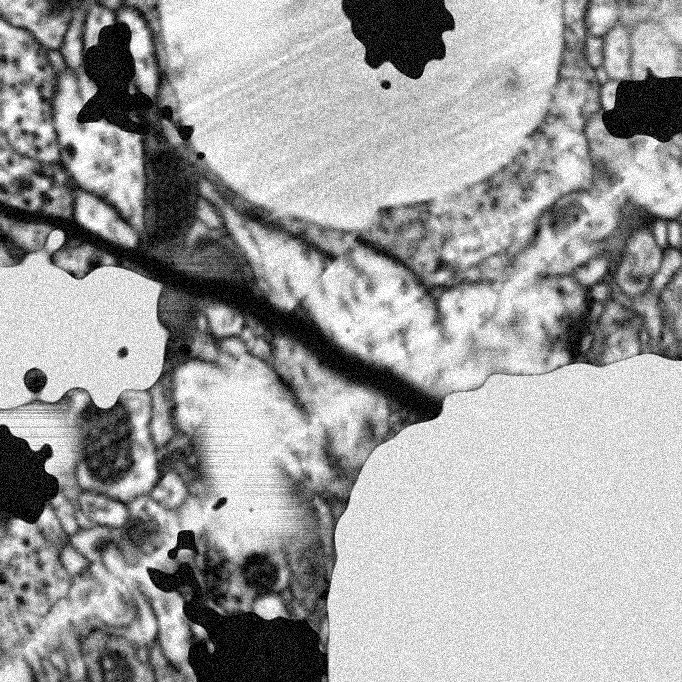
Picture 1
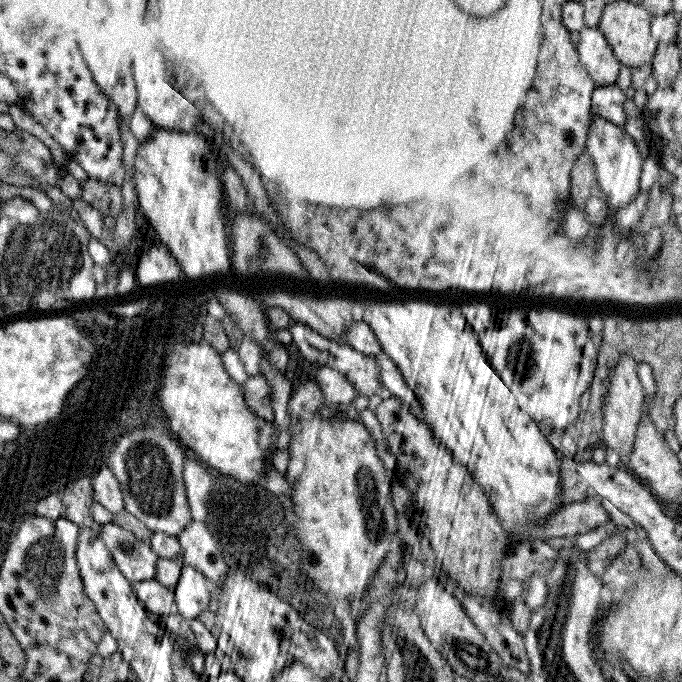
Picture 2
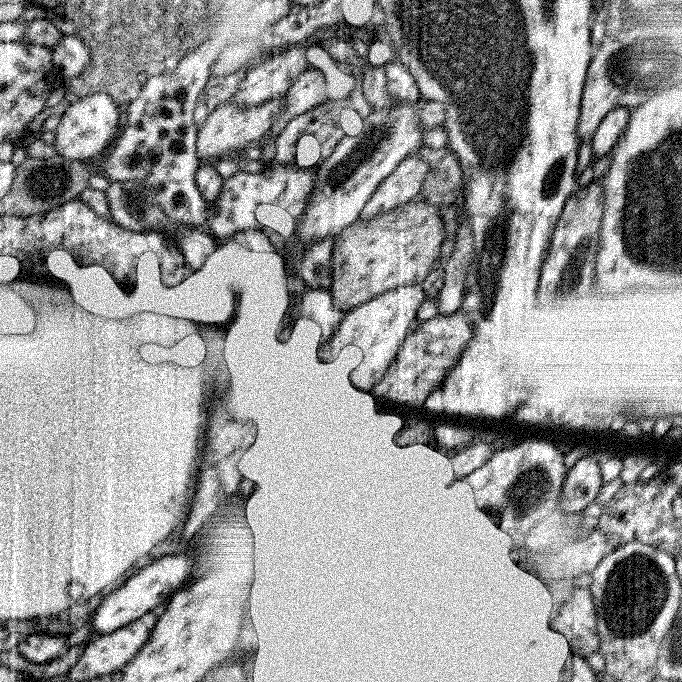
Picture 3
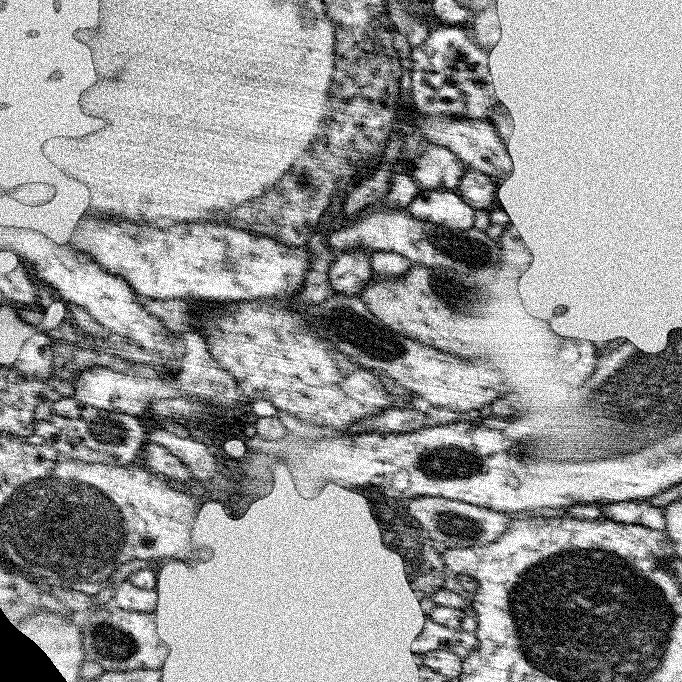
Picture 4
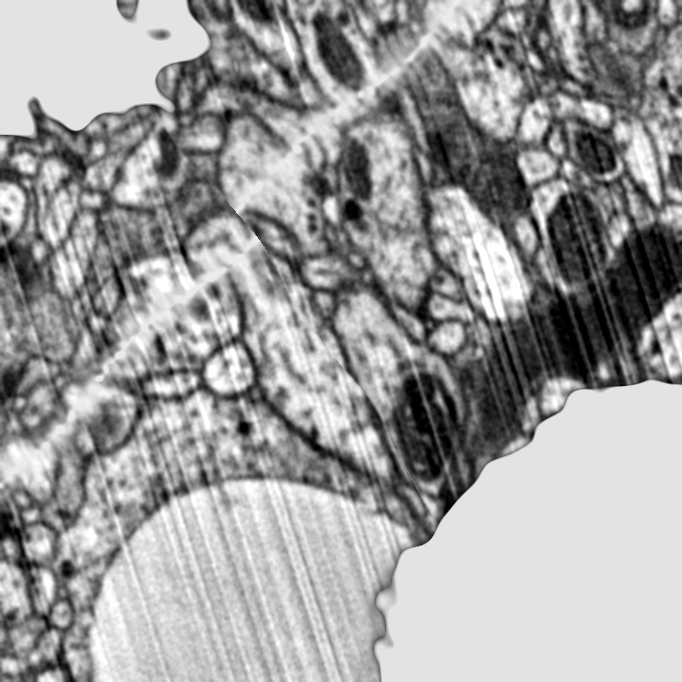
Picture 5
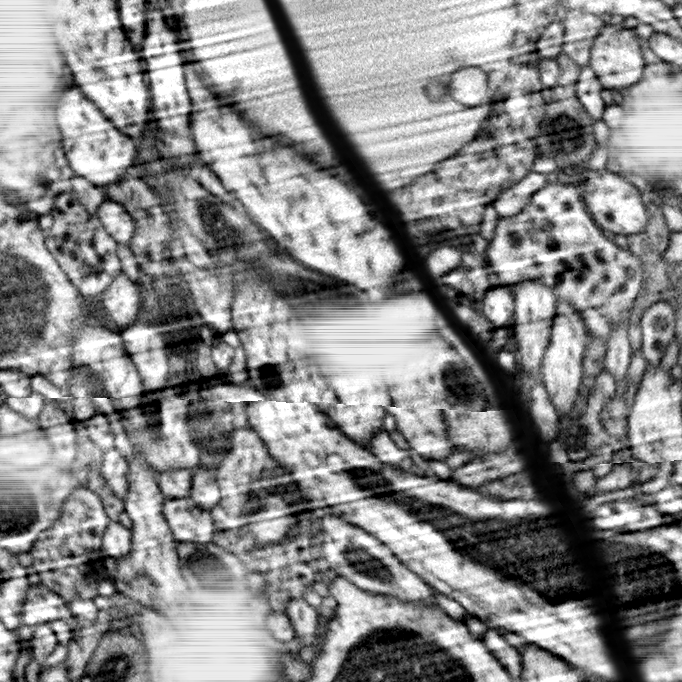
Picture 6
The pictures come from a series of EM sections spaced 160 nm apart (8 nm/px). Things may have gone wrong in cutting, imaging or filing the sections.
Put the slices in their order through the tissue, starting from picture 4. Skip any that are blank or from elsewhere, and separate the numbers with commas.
4, 6, 3, 1, 5, 2

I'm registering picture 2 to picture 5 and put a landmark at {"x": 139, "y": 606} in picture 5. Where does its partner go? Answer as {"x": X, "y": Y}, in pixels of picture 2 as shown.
{"x": 498, "y": 43}

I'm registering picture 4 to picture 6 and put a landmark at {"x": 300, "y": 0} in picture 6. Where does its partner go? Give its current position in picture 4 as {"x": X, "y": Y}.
{"x": 121, "y": 65}

